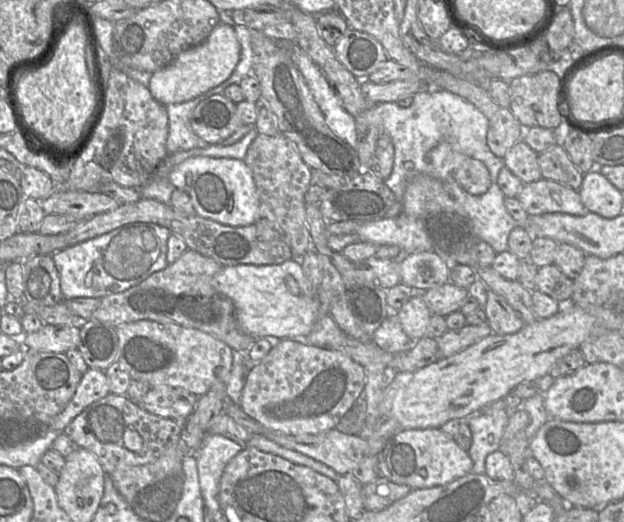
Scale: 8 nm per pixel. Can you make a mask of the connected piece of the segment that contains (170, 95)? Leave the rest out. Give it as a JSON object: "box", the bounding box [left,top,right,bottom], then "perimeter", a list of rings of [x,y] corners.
{"box":[148,23,241,106],"perimeter":[[[220,23],[201,44],[181,52],[169,65],[153,73],[148,89],[153,98],[167,106],[194,99],[225,82],[241,57],[241,46],[234,28]]]}

